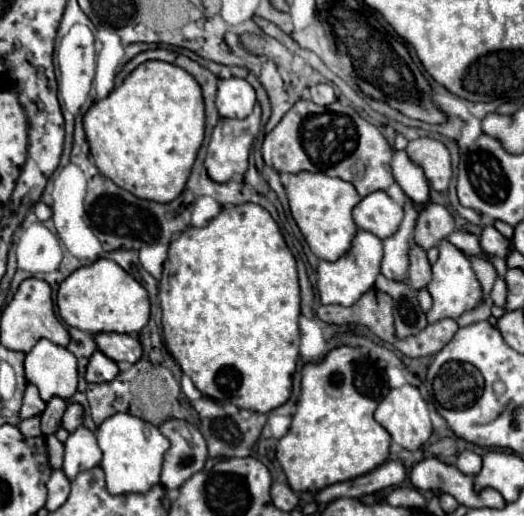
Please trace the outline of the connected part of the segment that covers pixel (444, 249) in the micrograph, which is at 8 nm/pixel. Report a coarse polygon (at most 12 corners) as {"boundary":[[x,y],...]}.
{"boundary":[[439,244],[427,322],[477,308],[483,288],[467,256]]}

